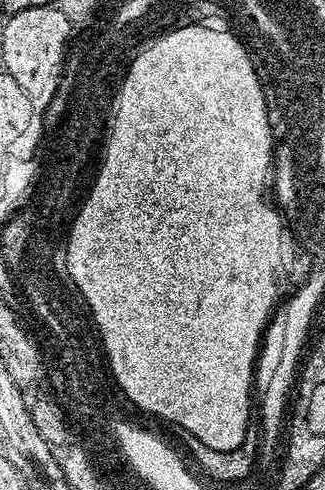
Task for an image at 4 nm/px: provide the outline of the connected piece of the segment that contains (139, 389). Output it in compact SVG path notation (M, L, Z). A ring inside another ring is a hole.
M195 24L158 36L154 47L146 47L143 55L138 55L128 85L122 86L120 110L114 115L112 149L106 153L104 174L91 182L88 198L77 208L80 221L72 238L74 267L80 269L78 291L85 297L92 314L100 317L100 325L104 325L104 337L108 337L108 349L112 349L112 365L116 365L124 389L128 389L140 405L148 405L148 409L156 409L156 413L164 413L169 419L184 421L184 426L192 433L200 433L209 444L217 443L225 448L236 446L239 434L244 432L244 405L248 393L248 377L244 377L244 373L248 373L252 349L267 324L264 313L266 303L272 302L272 272L278 268L276 242L286 230L280 210L258 194L266 163L263 102L263 89L249 51L235 32L212 31L206 24Z

